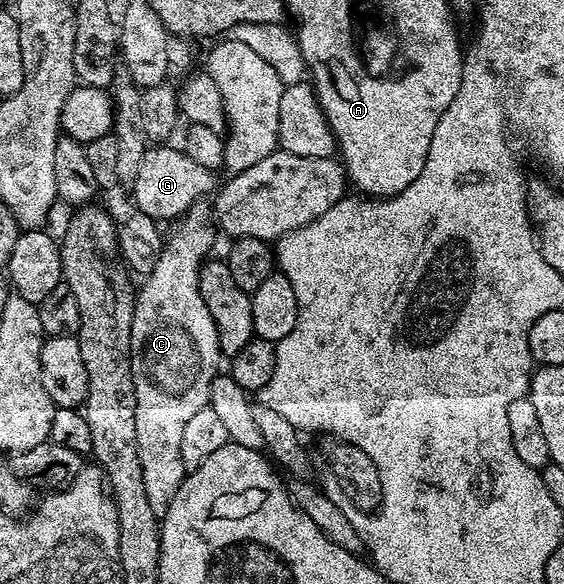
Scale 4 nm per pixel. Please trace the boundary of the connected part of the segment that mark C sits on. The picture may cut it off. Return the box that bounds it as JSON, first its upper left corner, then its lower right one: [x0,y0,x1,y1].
[131,202,221,514]

